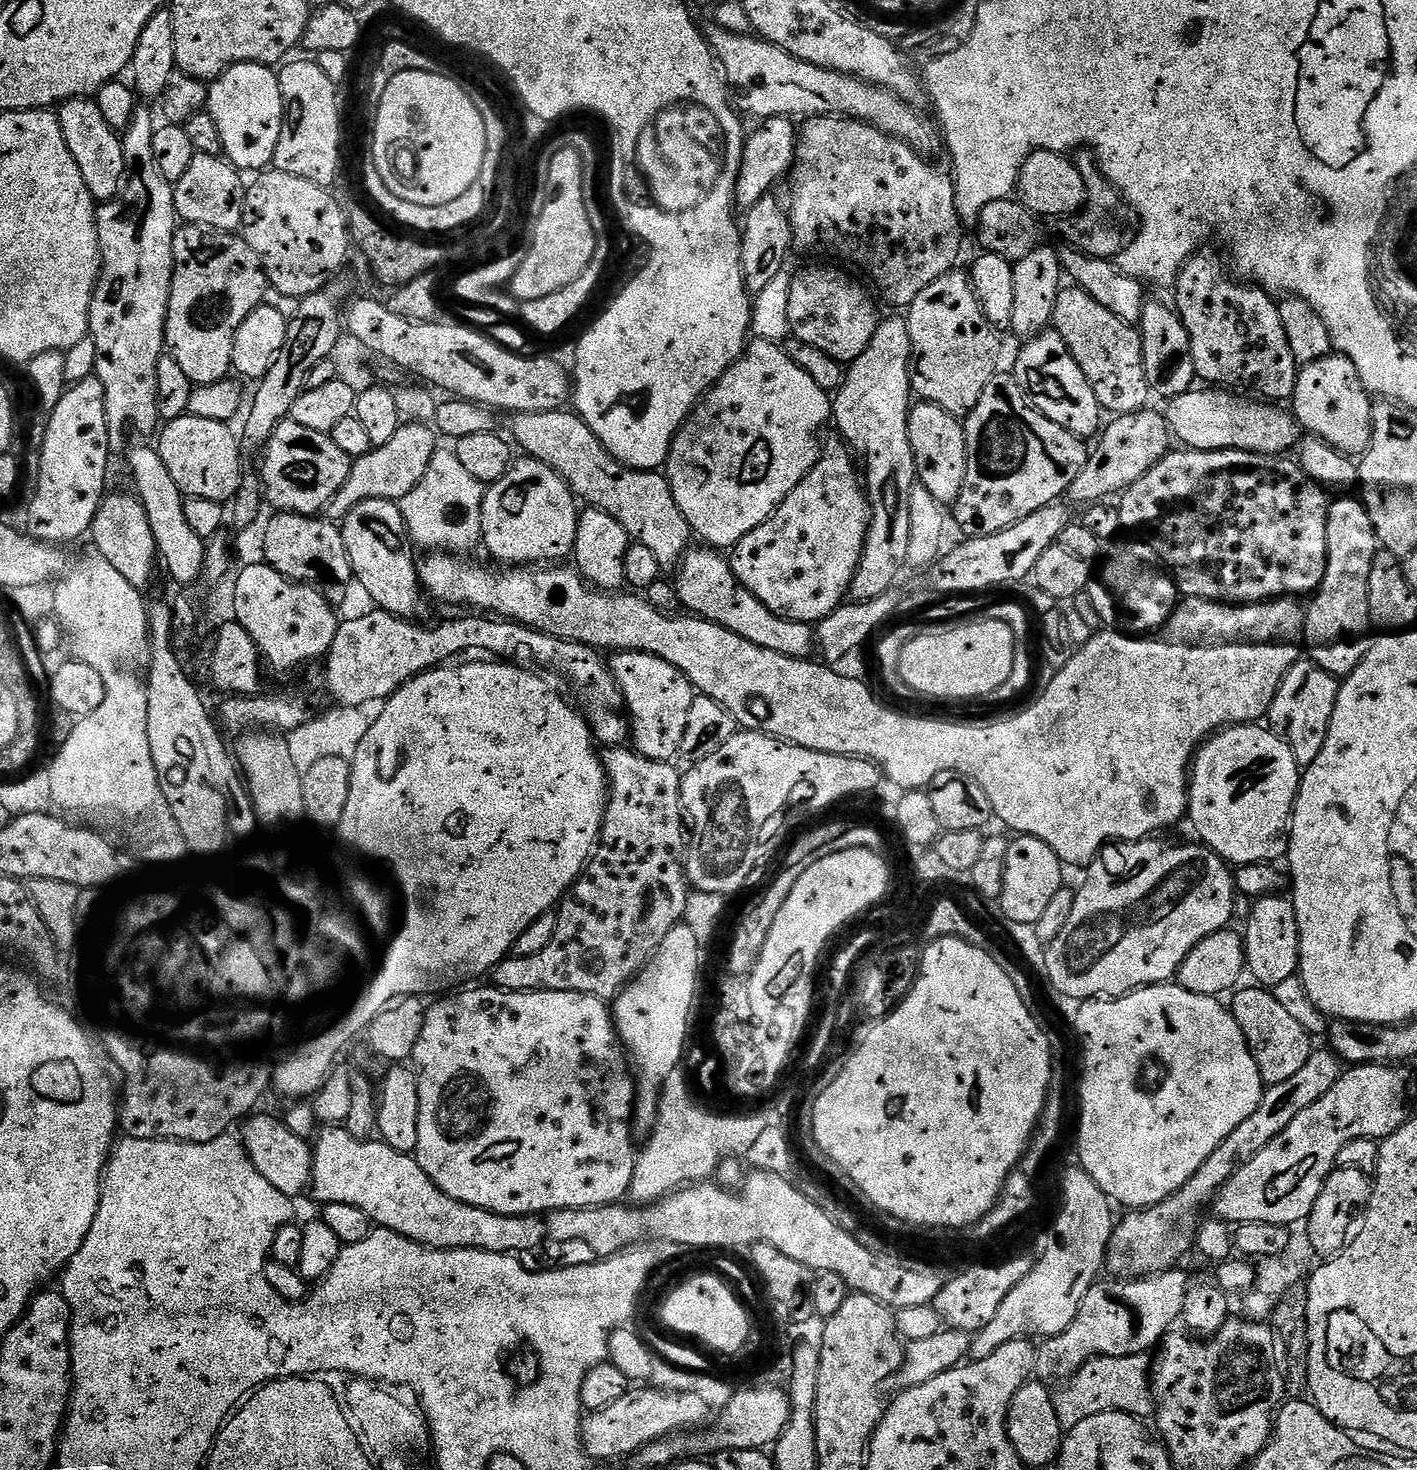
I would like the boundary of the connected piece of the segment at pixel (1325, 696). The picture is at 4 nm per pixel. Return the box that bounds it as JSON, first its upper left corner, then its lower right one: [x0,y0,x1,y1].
[1266,658,1341,766]

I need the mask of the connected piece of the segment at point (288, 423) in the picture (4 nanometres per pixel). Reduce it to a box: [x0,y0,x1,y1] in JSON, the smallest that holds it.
[258,418,350,517]

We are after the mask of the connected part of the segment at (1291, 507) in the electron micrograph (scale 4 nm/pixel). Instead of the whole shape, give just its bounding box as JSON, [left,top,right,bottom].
[1118,447,1330,606]

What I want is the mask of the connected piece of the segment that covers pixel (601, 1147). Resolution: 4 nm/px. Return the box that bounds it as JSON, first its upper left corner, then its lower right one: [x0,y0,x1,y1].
[411,986,638,1216]

